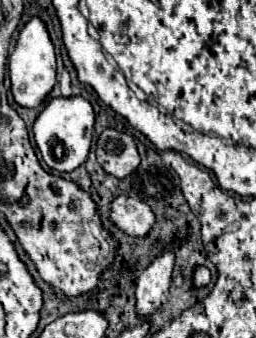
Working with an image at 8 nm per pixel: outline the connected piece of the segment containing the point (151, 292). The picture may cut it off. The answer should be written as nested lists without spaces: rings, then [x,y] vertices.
[[[159,252],[151,266],[143,270],[135,290],[137,316],[149,318],[155,310],[159,310],[159,306],[163,304],[163,296],[165,292],[169,292],[171,286],[171,270],[173,270],[171,252]]]

